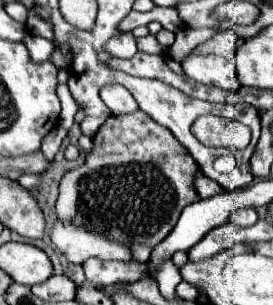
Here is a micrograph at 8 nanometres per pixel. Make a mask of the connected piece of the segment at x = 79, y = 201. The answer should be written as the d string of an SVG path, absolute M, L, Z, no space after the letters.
M135 111L129 115L111 115L93 137L93 149L87 153L85 163L63 175L55 205L57 215L59 219L77 223L77 227L85 225L91 231L105 235L107 239L117 239L117 243L125 243L127 247L131 247L133 259L145 263L153 245L163 241L167 233L175 227L181 211L189 203L199 199L193 187L193 177L197 173L197 163L193 165L193 157L167 127L157 125L143 111Z

